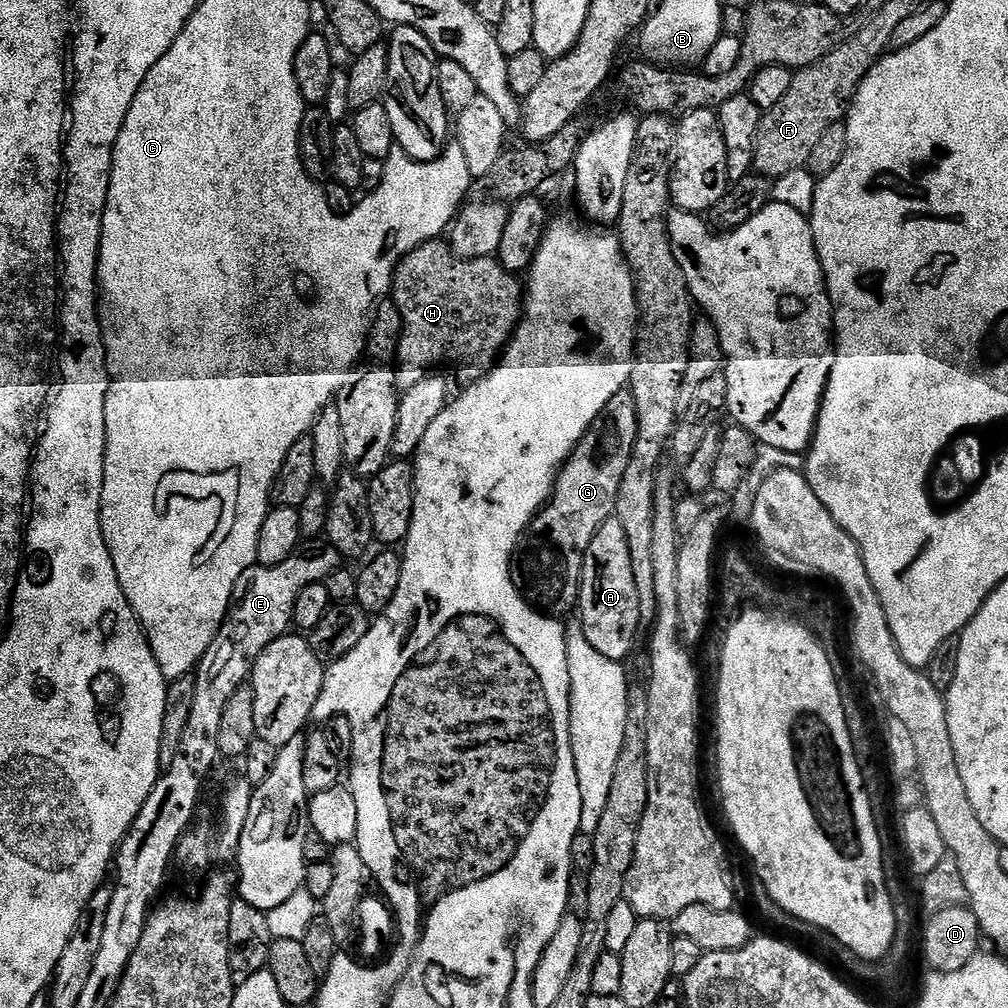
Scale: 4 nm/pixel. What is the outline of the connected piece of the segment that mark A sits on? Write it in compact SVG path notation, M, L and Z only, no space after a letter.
M615 518L602 522L584 555L579 612L590 646L594 646L594 650L598 650L598 654L603 654L605 658L627 661L627 656L636 644L636 628L641 627L638 586L631 566L626 530L622 530L622 523Z

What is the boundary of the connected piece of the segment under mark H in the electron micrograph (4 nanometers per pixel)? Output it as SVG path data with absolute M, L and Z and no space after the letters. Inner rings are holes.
M443 239L427 240L400 259L392 276L390 299L396 305L404 329L396 351L398 376L409 385L418 383L435 364L465 364L468 368L487 370L499 361L516 331L522 315L522 284L507 272L499 259L487 256L477 260L461 260Z

